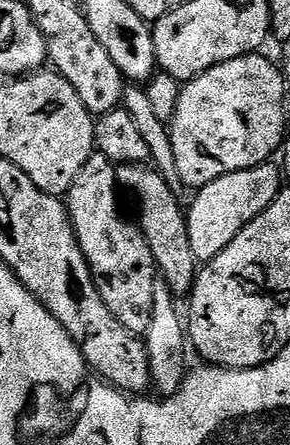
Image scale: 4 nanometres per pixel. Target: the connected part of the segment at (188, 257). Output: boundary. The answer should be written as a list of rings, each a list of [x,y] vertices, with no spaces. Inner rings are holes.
[[[126,163],[117,167],[117,182],[129,187],[137,194],[137,203],[141,206],[139,226],[145,235],[147,245],[157,263],[157,269],[167,281],[174,296],[185,297],[192,292],[193,283],[197,280],[199,260],[191,253],[189,221],[183,207],[180,207],[178,194],[167,189],[167,183],[152,165]]]

